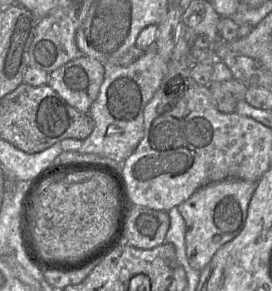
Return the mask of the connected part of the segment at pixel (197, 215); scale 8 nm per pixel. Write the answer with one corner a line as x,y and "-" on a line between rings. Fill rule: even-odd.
227,179
203,186
178,205
178,211
186,224
186,256
193,269
201,272
217,251
240,233
254,191
255,182

